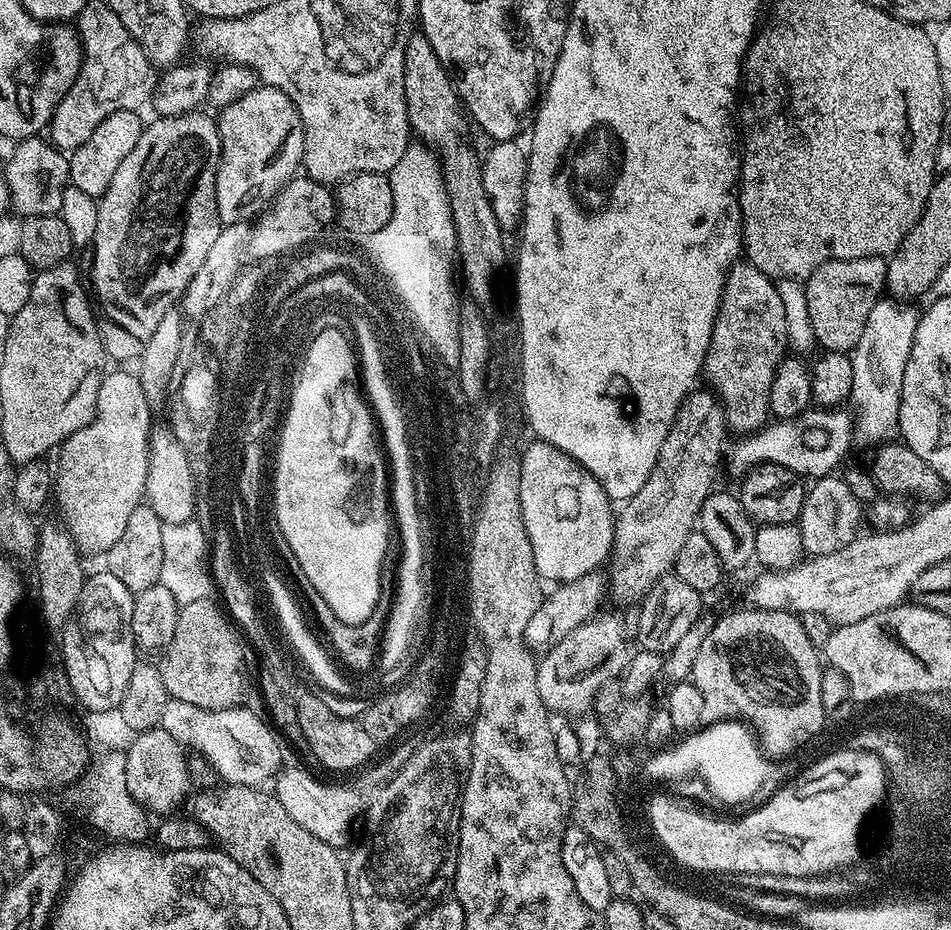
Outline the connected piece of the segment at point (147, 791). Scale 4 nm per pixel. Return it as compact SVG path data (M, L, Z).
M161 726L137 732L131 739L132 745L124 752L128 797L133 804L143 808L145 813L157 812L157 817L160 818L175 813L172 811L183 802L184 795L185 800L189 795L189 759L185 749Z

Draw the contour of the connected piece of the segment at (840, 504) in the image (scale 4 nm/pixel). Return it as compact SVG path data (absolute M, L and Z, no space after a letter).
M839 475L822 476L816 484L804 493L804 505L800 511L798 527L801 534L801 546L809 557L834 554L834 550L842 550L842 546L850 546L856 537L861 535L860 523L865 523L866 508L858 498L851 493L847 479Z

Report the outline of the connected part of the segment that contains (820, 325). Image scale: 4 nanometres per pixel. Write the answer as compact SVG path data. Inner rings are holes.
M882 256L831 260L818 266L803 281L806 290L806 307L810 310L810 326L814 326L814 338L821 349L830 352L851 353L866 330L866 318L881 299L886 285L888 262Z

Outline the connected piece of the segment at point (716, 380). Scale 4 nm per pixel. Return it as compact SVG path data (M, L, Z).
M747 262L733 264L724 283L724 293L710 334L710 346L704 356L702 376L703 379L708 379L707 387L719 399L727 427L731 431L733 428L740 432L736 434L751 434L769 423L770 386L774 382L777 366L784 359L782 345L787 341L786 314L782 310L782 298L778 298L778 290L772 277L762 274L762 270Z

